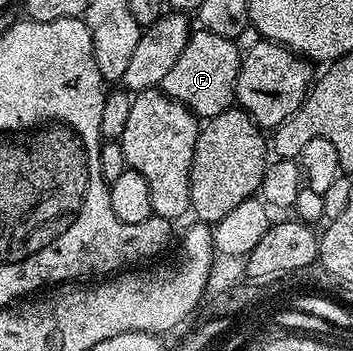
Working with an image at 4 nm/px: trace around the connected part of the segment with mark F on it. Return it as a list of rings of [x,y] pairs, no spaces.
[[[195,29],[181,57],[177,57],[177,65],[173,65],[173,69],[169,69],[165,76],[161,90],[171,99],[185,104],[200,120],[206,121],[235,103],[235,86],[240,66],[241,54],[234,39]]]

